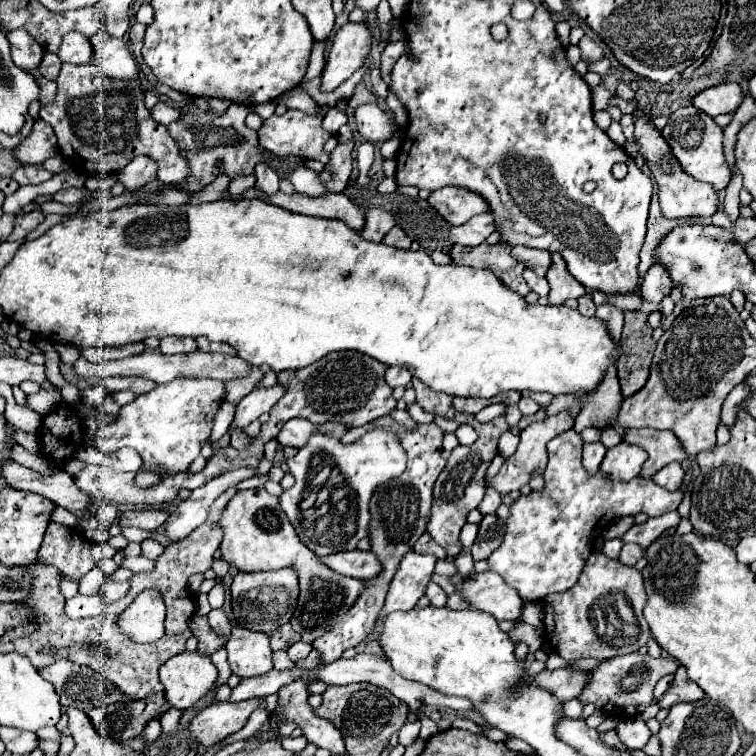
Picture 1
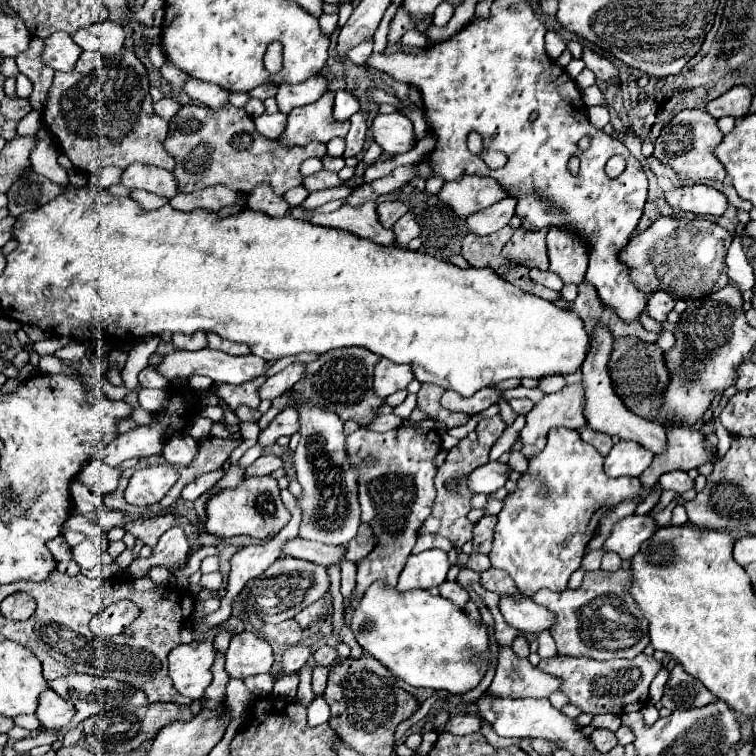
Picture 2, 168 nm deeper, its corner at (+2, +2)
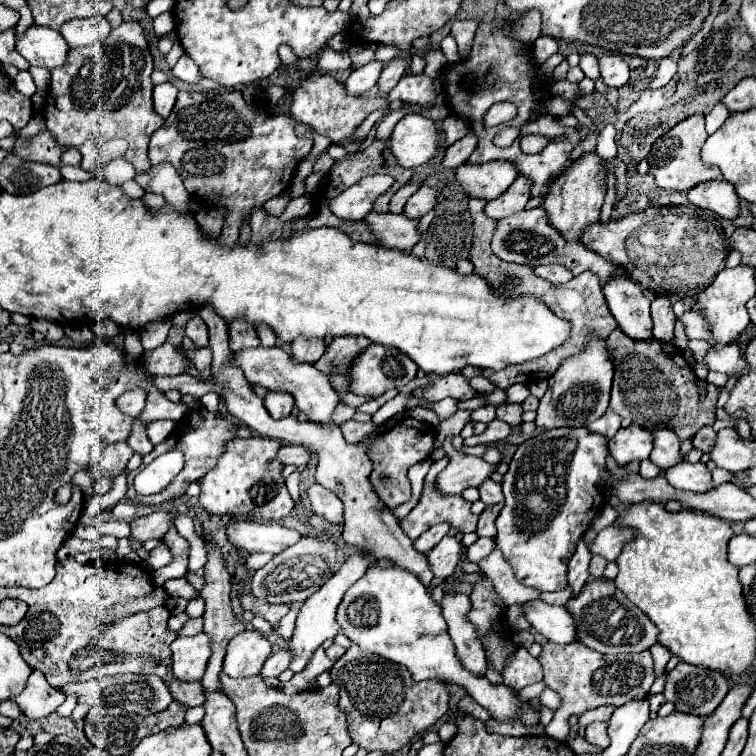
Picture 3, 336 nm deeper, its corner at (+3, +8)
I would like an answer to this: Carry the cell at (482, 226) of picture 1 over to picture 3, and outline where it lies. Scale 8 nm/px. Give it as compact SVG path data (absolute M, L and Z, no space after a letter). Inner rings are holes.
M519 175L515 179L515 183L503 195L499 195L495 201L487 203L485 213L491 219L503 219L517 211L523 211L527 201L531 199L531 185L533 185L531 179L525 179L525 175Z

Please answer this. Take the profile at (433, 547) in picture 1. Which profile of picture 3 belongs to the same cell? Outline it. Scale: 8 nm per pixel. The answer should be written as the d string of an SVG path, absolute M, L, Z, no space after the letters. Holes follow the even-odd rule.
M441 523L441 525L431 527L429 531L425 531L425 533L415 541L415 549L421 551L421 553L431 551L431 549L449 533L449 529L451 529L451 527L449 527L447 523Z

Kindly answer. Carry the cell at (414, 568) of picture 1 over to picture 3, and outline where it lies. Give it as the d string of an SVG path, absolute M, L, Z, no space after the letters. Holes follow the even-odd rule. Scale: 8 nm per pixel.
M443 537L443 541L439 545L435 545L429 553L427 553L427 559L429 559L429 565L435 573L435 577L451 577L461 561L461 557L465 555L465 547L461 543L461 539L457 537Z

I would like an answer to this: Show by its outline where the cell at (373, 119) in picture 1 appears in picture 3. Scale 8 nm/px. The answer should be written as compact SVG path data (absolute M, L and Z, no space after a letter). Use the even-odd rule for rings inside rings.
M423 115L403 117L393 129L391 149L403 167L419 167L429 163L439 151L437 123Z

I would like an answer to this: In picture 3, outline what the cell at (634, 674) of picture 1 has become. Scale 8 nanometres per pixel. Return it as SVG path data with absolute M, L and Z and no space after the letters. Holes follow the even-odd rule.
M575 641L561 649L561 645L547 643L543 645L543 651L539 655L539 663L545 671L545 685L551 687L561 697L559 709L555 709L551 723L545 727L545 735L565 741L569 734L569 717L581 715L589 709L597 709L601 705L615 705L621 707L627 701L633 699L645 699L649 693L649 687L653 685L653 659L649 651L643 651L639 655L617 655L607 657L601 655L583 643Z

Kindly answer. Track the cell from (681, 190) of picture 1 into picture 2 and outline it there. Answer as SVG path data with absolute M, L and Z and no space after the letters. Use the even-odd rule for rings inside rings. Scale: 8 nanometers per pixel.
M708 185L678 187L666 191L664 197L674 211L690 211L696 215L722 215L728 207L726 197Z

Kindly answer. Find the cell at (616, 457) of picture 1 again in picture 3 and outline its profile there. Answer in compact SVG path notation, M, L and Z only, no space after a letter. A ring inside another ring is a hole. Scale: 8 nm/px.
M637 425L619 429L617 435L609 441L609 453L617 459L619 465L629 465L633 461L649 459L651 449L653 449L651 431Z

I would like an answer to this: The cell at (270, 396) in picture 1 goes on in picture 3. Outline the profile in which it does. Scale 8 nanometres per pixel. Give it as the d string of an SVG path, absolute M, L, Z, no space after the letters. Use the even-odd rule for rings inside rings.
M295 339L291 343L293 359L315 363L325 353L325 339Z

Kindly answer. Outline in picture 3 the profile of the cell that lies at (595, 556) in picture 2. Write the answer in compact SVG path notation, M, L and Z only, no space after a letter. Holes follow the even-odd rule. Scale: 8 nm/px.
M581 539L577 543L577 551L573 553L571 561L569 561L569 571L567 571L567 585L571 589L571 597L577 597L579 591L583 589L585 581L589 579L589 559L591 559L591 553L585 545L585 539Z

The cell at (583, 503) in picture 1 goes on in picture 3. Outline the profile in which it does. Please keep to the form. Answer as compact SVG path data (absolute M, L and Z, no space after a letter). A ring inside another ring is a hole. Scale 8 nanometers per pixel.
M587 427L581 429L553 429L533 435L517 447L511 459L509 471L503 475L505 507L497 517L497 545L503 551L507 563L513 567L515 577L525 585L539 591L561 591L567 587L567 563L575 553L577 541L583 537L591 521L599 515L603 497L597 489L601 475L605 473L605 457L609 439L595 435Z

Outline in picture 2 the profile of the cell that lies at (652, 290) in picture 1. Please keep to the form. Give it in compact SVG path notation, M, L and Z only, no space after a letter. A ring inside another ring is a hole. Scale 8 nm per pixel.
M654 293L654 295L648 295L648 305L646 305L646 311L652 319L656 319L658 323L664 323L666 321L666 315L674 309L674 297L670 297L670 293Z

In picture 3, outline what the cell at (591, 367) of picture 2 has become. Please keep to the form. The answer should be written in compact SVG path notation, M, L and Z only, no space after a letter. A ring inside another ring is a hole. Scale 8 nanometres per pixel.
M653 429L653 451L651 461L667 471L667 467L673 467L675 463L681 463L685 457L681 455L681 441L673 431L669 429Z

